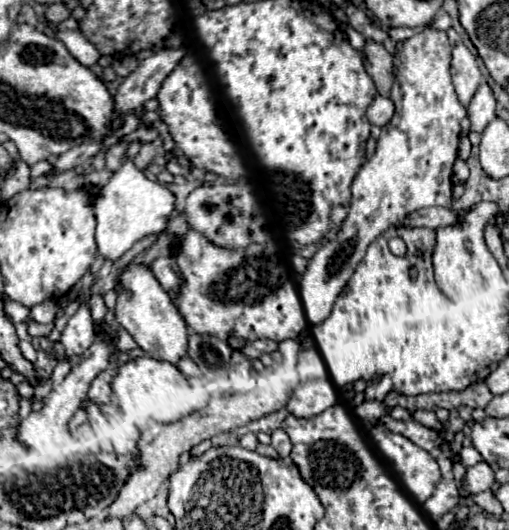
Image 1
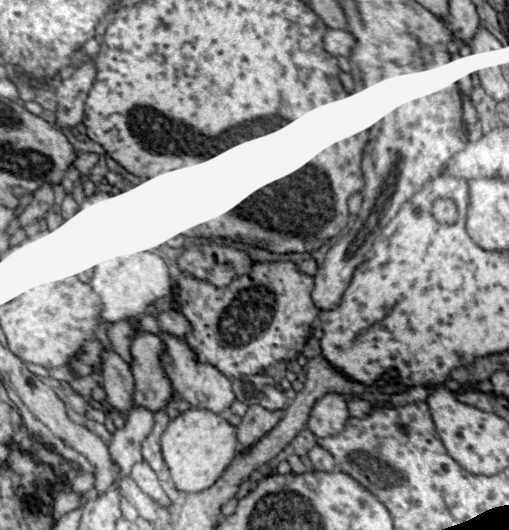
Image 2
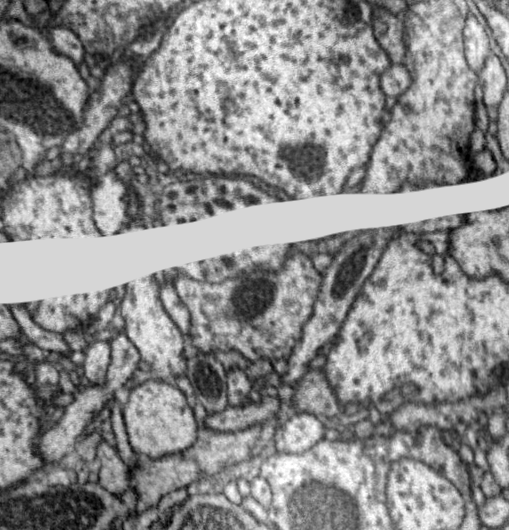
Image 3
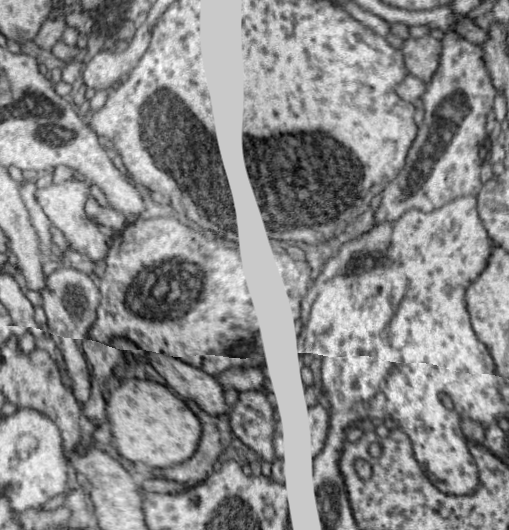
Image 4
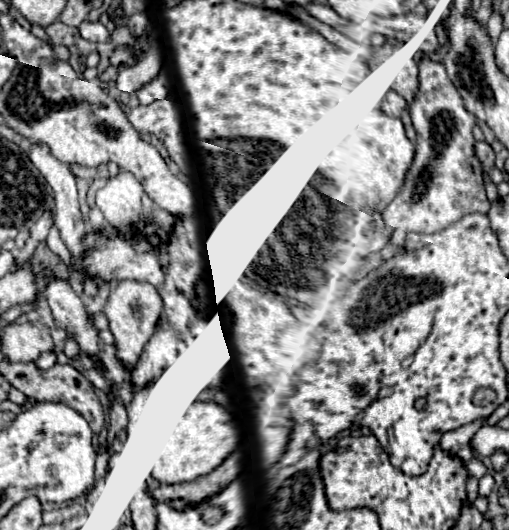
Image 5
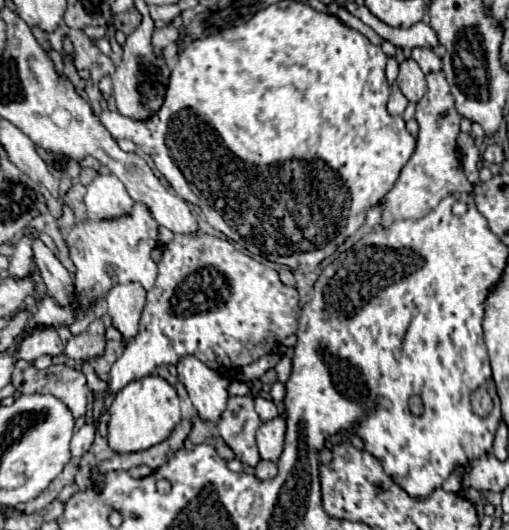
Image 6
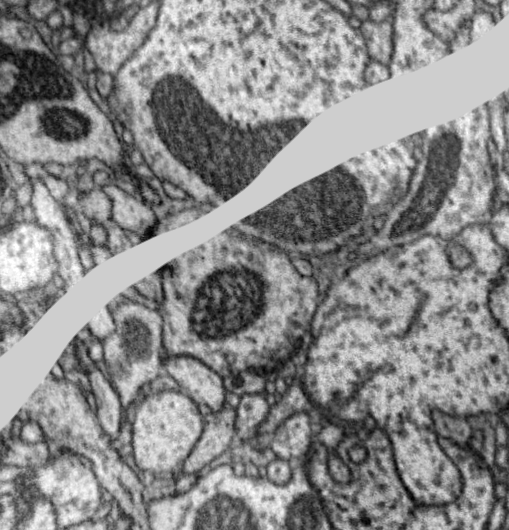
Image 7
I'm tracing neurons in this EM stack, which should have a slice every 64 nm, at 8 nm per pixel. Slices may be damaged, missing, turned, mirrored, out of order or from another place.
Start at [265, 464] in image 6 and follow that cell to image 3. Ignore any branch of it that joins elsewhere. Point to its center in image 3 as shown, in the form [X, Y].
[260, 491]

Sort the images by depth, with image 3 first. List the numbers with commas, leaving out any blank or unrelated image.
3, 1, 2, 7, 4, 5, 6

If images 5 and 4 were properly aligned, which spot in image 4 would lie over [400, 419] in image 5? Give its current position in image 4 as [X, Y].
[427, 417]

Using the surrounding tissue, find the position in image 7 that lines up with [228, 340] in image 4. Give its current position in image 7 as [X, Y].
[278, 348]

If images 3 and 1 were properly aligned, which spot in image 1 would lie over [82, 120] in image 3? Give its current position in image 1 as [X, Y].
[94, 126]

